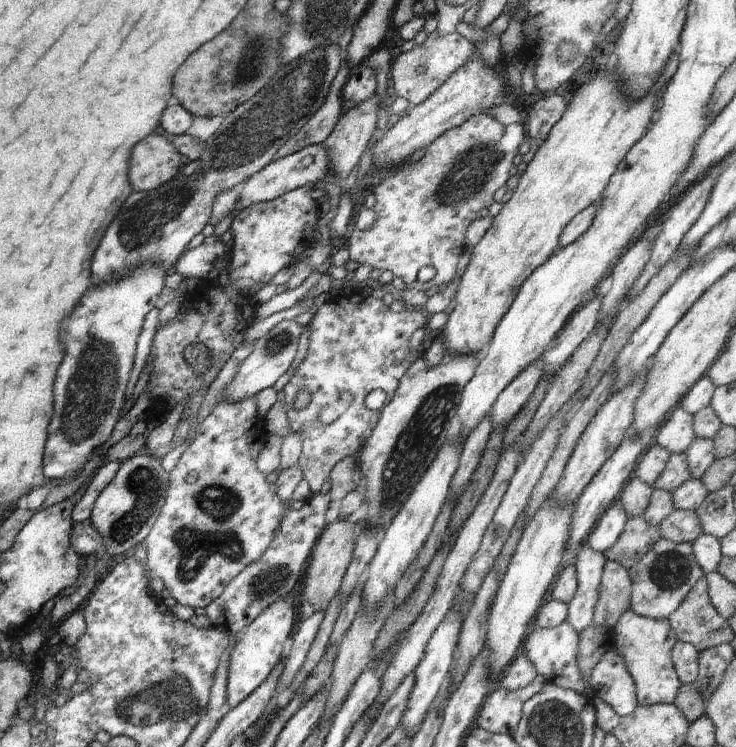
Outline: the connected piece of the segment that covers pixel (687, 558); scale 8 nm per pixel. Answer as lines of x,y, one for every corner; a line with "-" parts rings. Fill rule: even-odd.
661,538
631,569
630,609
654,620
667,619
682,604
694,584
705,576
694,558
693,543
675,543

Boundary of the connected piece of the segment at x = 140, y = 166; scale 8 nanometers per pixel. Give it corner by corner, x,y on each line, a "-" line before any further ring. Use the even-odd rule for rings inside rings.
150,134
140,140
128,162
128,178
132,188
151,191
180,176
185,158
164,136

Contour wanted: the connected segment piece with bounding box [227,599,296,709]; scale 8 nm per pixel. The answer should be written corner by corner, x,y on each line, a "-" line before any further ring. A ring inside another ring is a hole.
278,599
261,612
239,635
230,654
227,678
227,705
233,709
242,704
272,672
287,651
294,629
294,610
290,599

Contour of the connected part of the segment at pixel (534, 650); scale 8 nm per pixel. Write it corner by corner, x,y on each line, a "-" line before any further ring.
564,621
552,628
540,628
533,625
532,630
526,636
519,653
526,656
539,675
544,676
550,683
574,690
582,696
593,698
596,696
591,686
586,684
580,668
578,668
579,634

